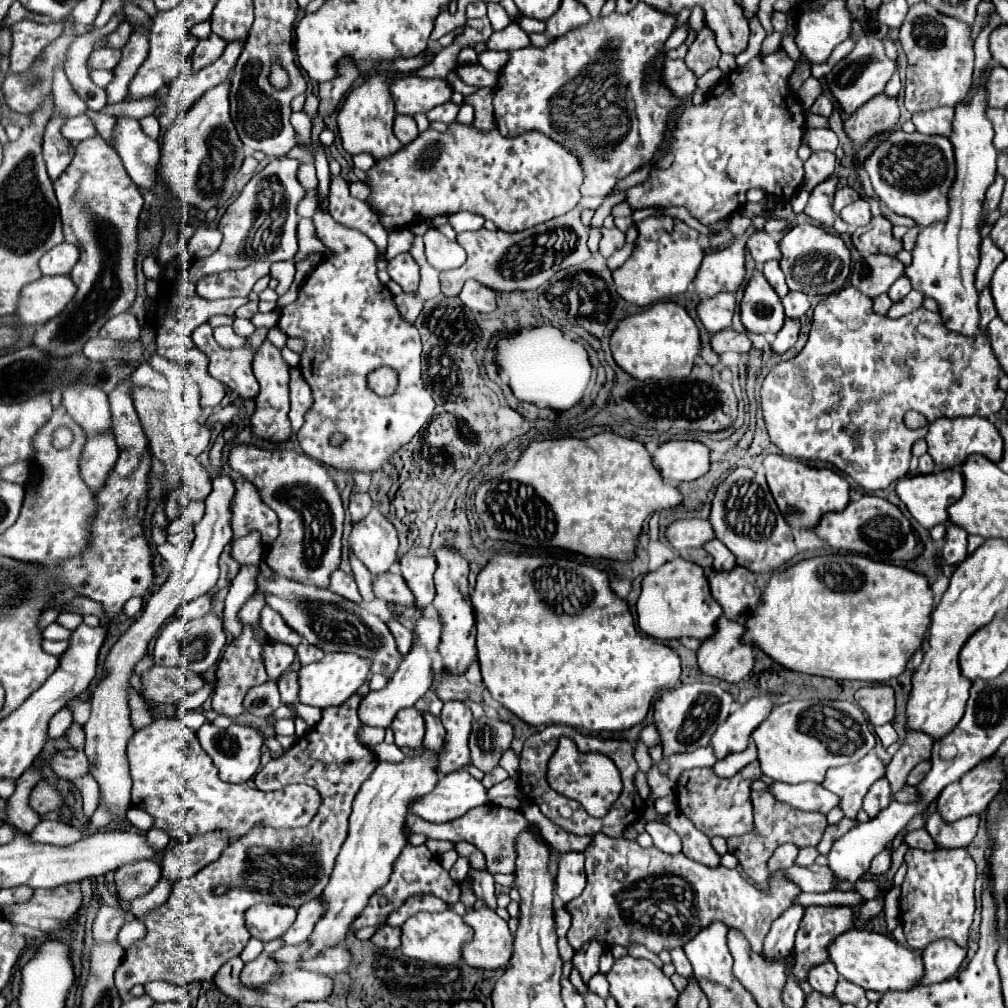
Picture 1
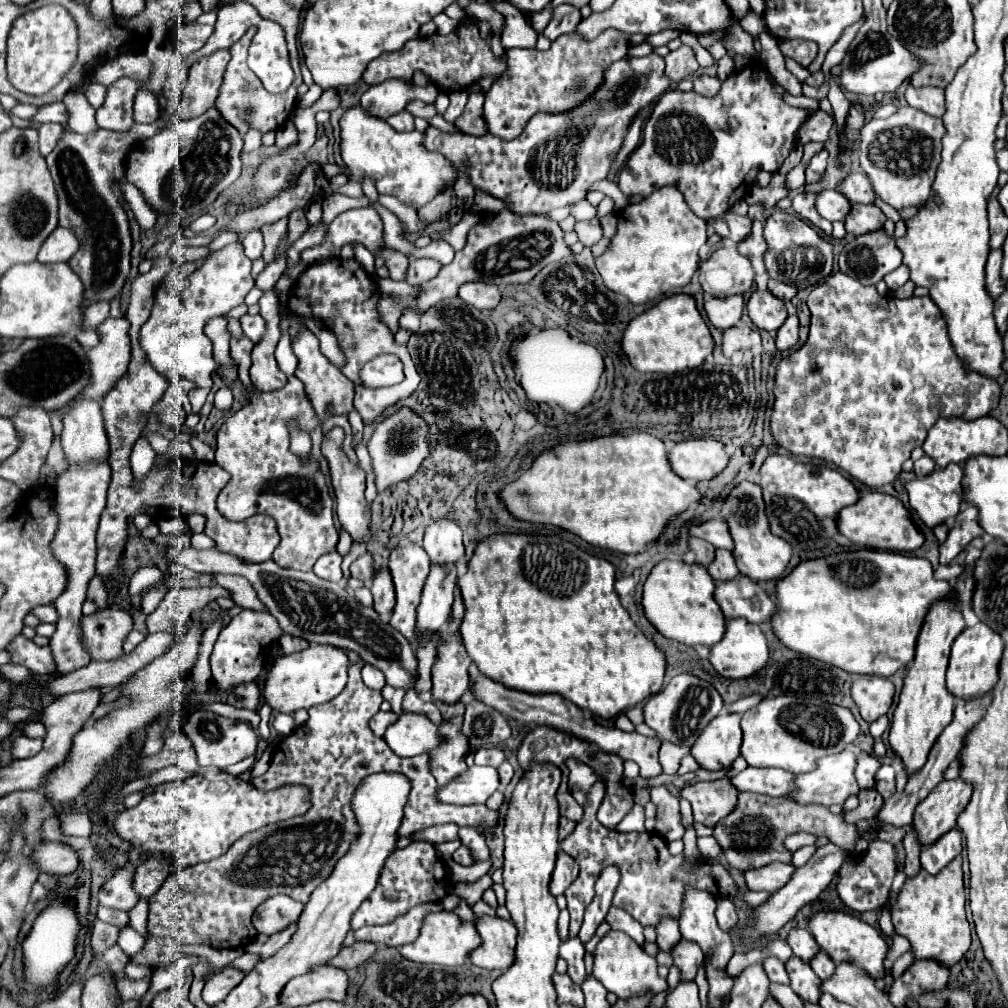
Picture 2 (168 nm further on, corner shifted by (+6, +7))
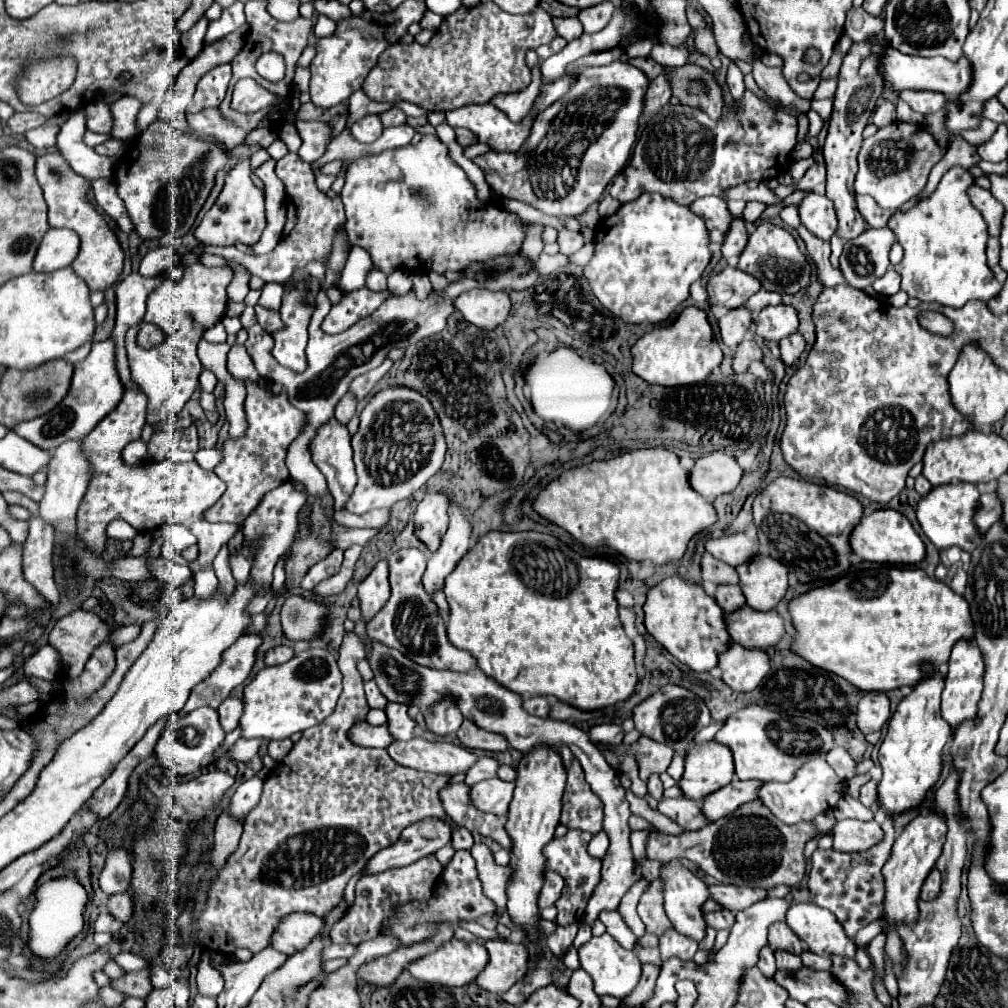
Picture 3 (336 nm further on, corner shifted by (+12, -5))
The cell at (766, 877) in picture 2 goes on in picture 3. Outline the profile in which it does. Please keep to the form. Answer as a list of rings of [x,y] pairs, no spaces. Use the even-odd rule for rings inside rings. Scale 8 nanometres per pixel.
[[[712,884],[712,886],[708,886],[708,894],[722,908],[738,912],[758,900],[764,900],[766,890],[746,888],[746,886],[730,886],[730,884]]]

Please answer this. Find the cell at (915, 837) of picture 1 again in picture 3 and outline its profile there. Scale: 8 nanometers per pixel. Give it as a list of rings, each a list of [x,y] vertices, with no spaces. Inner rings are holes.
[[[840,820],[834,826],[834,848],[838,852],[862,852],[882,840],[882,828],[876,820]]]

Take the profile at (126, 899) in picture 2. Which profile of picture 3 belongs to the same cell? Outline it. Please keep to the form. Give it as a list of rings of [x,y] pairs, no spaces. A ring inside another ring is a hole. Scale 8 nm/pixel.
[[[102,912],[96,922],[94,922],[94,932],[108,932],[108,934],[114,934],[122,928],[122,922],[114,920],[108,912]]]

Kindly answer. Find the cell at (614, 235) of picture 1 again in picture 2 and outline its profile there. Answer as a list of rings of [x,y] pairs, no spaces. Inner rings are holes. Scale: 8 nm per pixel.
[[[592,218],[588,222],[576,222],[578,238],[584,246],[594,246],[602,238],[602,226],[598,218]]]

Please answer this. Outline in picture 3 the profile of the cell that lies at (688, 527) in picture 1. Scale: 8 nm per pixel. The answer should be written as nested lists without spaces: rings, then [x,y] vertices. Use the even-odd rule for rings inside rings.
[[[730,534],[722,538],[712,538],[706,542],[706,552],[718,560],[726,560],[730,566],[740,566],[758,556],[758,540],[746,534]]]

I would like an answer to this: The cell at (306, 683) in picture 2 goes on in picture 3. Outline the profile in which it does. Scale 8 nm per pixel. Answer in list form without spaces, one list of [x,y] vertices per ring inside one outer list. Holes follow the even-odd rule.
[[[308,648],[294,654],[294,658],[284,664],[262,668],[244,688],[244,714],[238,722],[242,738],[284,740],[296,732],[320,724],[334,712],[340,692],[342,674],[336,658],[324,648]]]

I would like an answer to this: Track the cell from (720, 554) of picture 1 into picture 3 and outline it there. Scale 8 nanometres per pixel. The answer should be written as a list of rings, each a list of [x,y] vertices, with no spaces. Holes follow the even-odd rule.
[[[724,584],[724,586],[716,588],[716,602],[726,614],[732,614],[732,612],[746,606],[746,598],[742,594],[742,588],[740,586],[730,586],[730,584]]]

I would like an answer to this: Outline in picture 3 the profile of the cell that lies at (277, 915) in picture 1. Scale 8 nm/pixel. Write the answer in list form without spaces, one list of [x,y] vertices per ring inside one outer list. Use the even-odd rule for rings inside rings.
[[[308,912],[286,916],[286,920],[278,924],[278,932],[274,932],[272,946],[288,956],[296,954],[298,950],[304,950],[316,936],[320,936],[322,926],[324,920]]]

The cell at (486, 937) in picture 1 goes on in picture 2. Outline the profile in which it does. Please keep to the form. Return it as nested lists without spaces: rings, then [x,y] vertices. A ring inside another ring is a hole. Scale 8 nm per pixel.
[[[500,916],[476,918],[482,944],[470,952],[470,962],[486,970],[506,970],[514,962],[516,926]]]

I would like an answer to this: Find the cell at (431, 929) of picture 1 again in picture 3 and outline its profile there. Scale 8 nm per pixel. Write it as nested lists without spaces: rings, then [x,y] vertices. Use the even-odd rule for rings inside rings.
[[[452,938],[438,952],[410,964],[410,974],[426,984],[466,986],[478,978],[488,964],[488,952],[480,942]]]

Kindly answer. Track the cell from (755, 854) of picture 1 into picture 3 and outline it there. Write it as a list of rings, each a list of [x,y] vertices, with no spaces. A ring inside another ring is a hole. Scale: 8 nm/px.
[[[752,800],[742,804],[732,814],[720,818],[718,822],[710,822],[704,828],[690,832],[690,836],[688,832],[670,836],[652,830],[646,842],[646,856],[648,860],[658,862],[686,858],[722,884],[768,890],[778,884],[796,886],[802,882],[806,874],[806,860],[802,850],[814,834],[816,830],[812,822],[786,826],[762,804],[762,800]]]

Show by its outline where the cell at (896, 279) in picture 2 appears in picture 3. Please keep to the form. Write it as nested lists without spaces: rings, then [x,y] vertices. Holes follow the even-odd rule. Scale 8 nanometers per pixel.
[[[890,266],[888,272],[886,272],[882,278],[878,278],[872,286],[874,286],[876,294],[880,294],[880,296],[892,296],[892,294],[896,294],[896,292],[900,290],[900,276],[898,276],[898,272]]]

